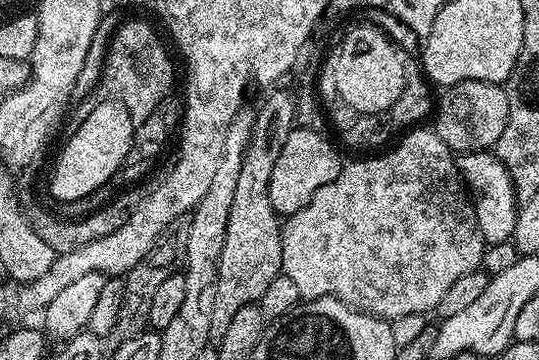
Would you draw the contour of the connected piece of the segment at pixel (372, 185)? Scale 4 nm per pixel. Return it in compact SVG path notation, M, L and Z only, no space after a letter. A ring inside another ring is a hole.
M413 128L407 131L387 152L380 152L375 156L360 156L357 157L360 158L357 162L352 162L349 166L348 163L341 165L338 176L334 176L334 180L330 180L330 184L318 188L318 192L314 192L314 197L310 200L310 204L306 204L306 208L287 215L280 232L282 240L280 269L286 276L290 276L290 280L294 280L301 299L336 298L339 302L346 303L347 306L361 310L363 314L373 314L375 318L385 320L411 314L427 315L429 312L435 311L442 296L449 291L450 286L459 277L466 276L472 270L481 269L486 243L478 228L471 197L460 177L460 171L456 168L454 151L437 136L435 129L424 129Z

